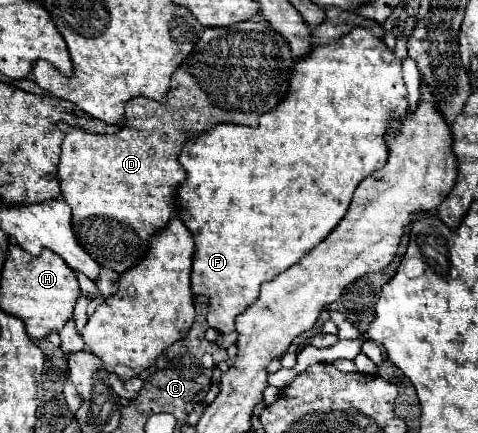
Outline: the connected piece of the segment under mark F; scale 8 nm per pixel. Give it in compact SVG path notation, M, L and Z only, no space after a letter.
M357 27L331 45L315 47L309 53L309 57L299 59L295 63L293 77L291 77L291 93L287 93L287 101L283 101L283 105L279 105L279 109L275 109L275 113L267 113L267 115L259 117L259 127L251 129L251 127L243 127L243 125L241 127L239 125L217 125L211 131L199 133L191 141L185 143L183 151L179 153L179 163L187 171L187 179L177 187L175 203L183 217L185 227L191 231L193 241L195 241L191 289L195 295L209 297L209 313L207 313L209 327L217 329L219 333L231 333L235 329L235 317L247 307L247 303L255 301L255 297L259 295L261 283L277 277L287 267L295 265L311 247L321 243L337 227L337 223L347 213L347 207L351 203L353 191L359 185L359 181L385 165L387 155L389 155L387 145L385 145L385 135L405 119L405 113L407 113L407 89L405 89L405 83L401 77L401 61L371 31Z

